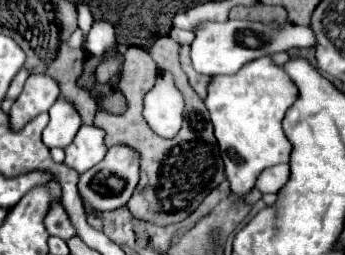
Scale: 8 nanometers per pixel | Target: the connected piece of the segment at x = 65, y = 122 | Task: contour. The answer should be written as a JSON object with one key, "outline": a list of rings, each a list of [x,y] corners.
{"outline":[[[59,98],[51,106],[49,116],[51,120],[43,130],[43,142],[47,144],[47,148],[55,148],[55,146],[65,148],[67,144],[71,144],[79,126],[83,124],[79,112],[75,112],[75,106],[69,100]]]}

